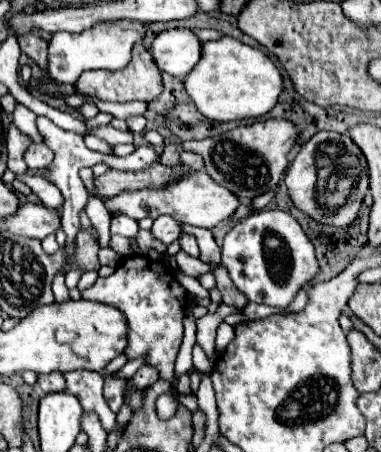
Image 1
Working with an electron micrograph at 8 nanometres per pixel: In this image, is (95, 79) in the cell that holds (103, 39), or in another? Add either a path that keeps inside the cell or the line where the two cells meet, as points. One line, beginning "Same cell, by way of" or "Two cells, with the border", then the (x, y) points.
Two cells, with the border (75, 86), (80, 74), (86, 70), (106, 69), (116, 71), (125, 68), (132, 61), (133, 47), (141, 43)

